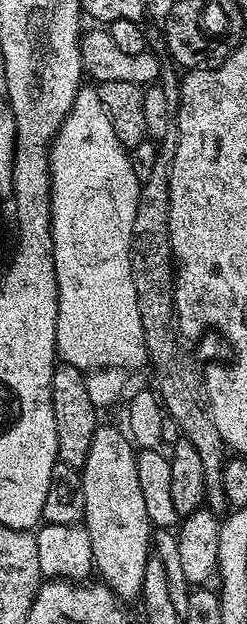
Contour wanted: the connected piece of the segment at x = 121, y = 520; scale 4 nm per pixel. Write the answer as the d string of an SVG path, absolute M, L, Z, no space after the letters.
M97 425L94 440L90 440L90 452L86 456L80 470L80 483L84 497L84 531L90 536L92 549L92 565L95 573L100 573L99 581L109 586L112 593L121 600L139 599L142 588L142 576L146 574L146 564L153 545L154 527L148 521L145 501L138 484L138 468L136 467L137 451L130 441L129 435L116 426Z

